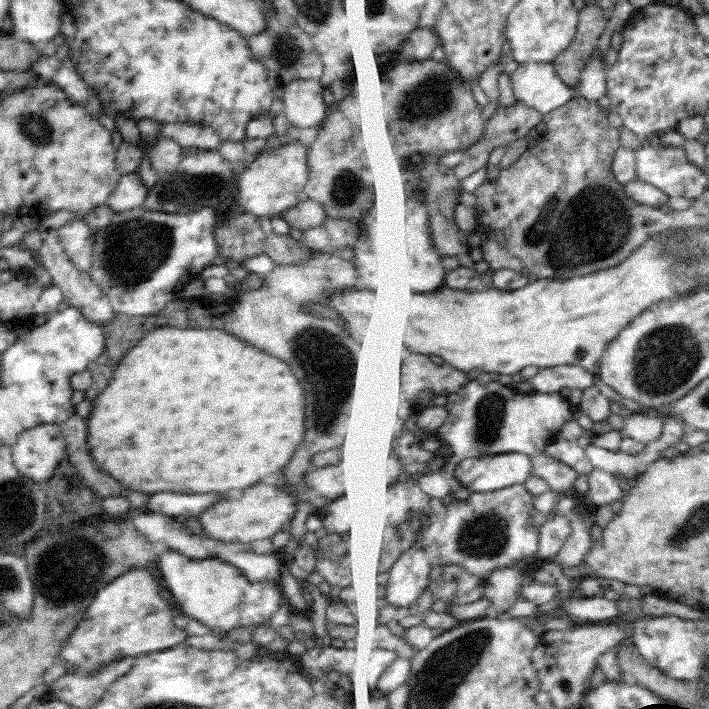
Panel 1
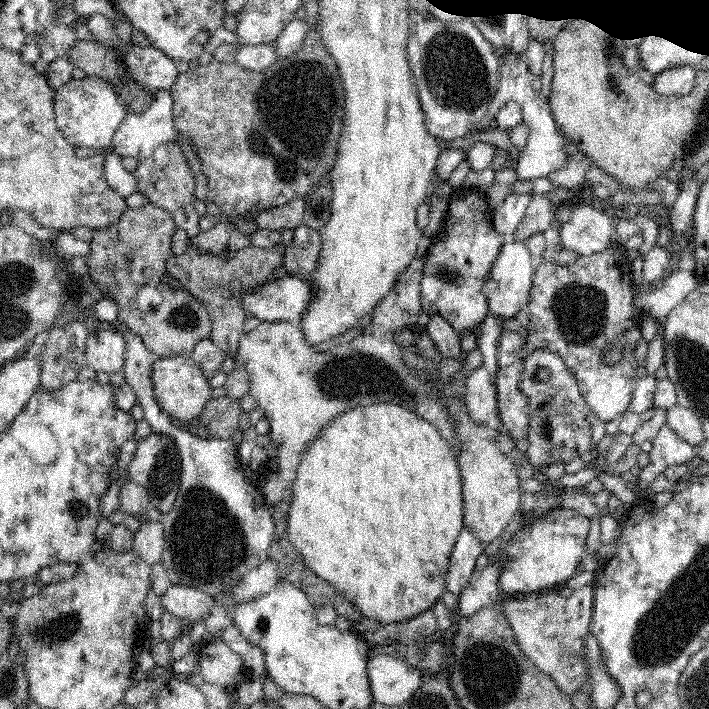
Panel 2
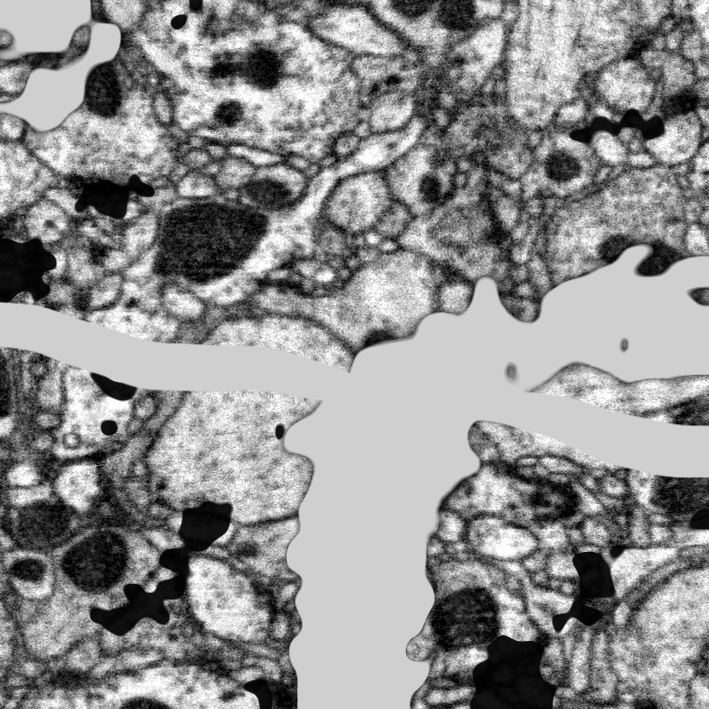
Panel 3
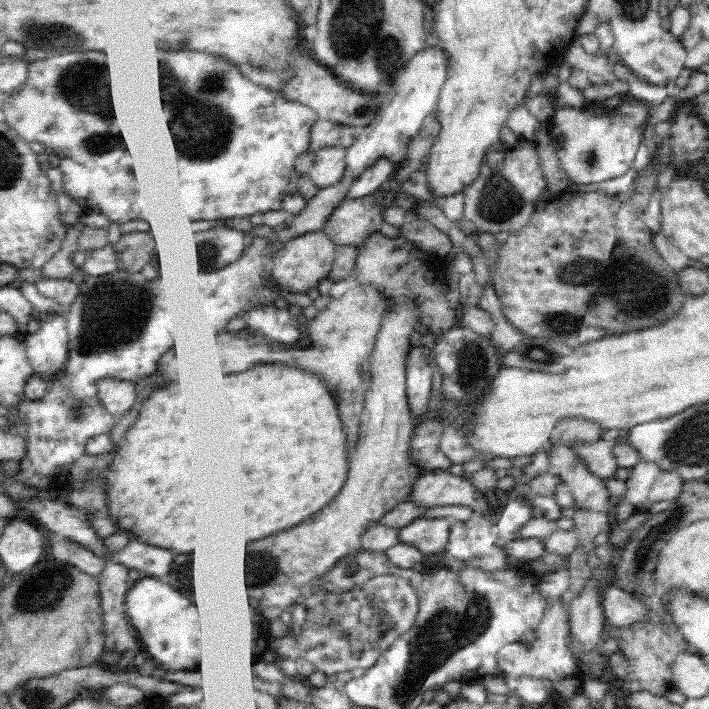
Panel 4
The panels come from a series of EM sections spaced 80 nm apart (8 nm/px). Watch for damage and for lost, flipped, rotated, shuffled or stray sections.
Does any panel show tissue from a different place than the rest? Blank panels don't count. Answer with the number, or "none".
none

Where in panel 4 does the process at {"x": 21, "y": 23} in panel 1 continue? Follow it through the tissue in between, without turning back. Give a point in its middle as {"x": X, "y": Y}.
{"x": 6, "y": 73}

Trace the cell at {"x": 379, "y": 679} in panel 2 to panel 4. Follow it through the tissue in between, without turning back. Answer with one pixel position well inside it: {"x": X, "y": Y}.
{"x": 22, "y": 546}

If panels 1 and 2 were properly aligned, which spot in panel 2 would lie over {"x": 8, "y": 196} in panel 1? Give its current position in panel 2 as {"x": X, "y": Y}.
{"x": 123, "y": 656}

